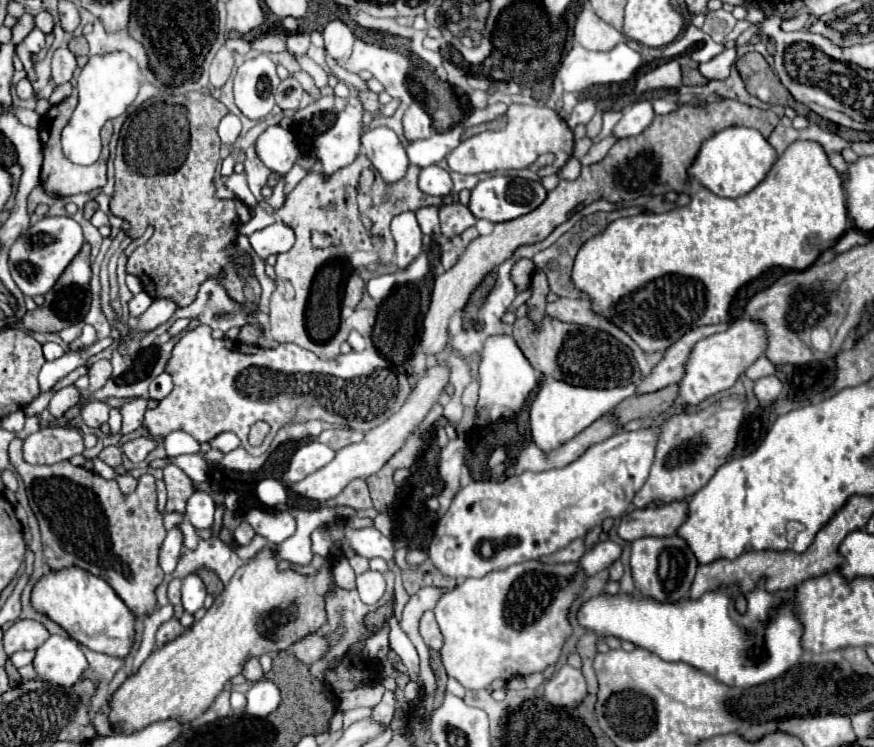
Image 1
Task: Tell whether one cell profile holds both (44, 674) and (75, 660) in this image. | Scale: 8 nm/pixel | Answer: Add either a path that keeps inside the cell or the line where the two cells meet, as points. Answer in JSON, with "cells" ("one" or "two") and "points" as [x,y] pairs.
{"cells":"one","points":[[60,669]]}

